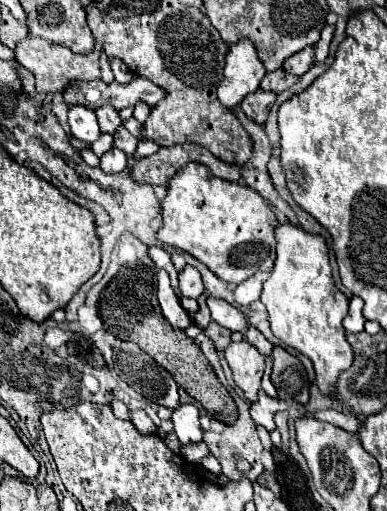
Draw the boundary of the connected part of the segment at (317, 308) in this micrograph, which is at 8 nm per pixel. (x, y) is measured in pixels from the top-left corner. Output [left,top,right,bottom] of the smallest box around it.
[260,222,352,396]

